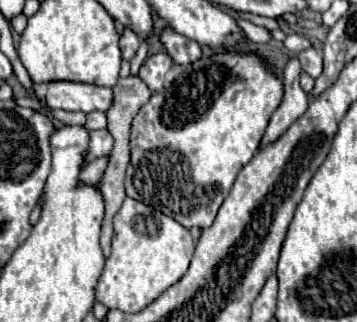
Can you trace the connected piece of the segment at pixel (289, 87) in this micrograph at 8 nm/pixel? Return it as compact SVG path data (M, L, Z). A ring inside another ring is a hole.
M293 57L287 61L287 67L283 71L285 97L283 97L279 109L273 113L261 145L267 145L269 141L275 141L277 137L281 137L281 133L285 133L285 129L289 129L289 125L307 111L309 97L299 85L299 75L301 75L301 65L299 65L299 59Z

